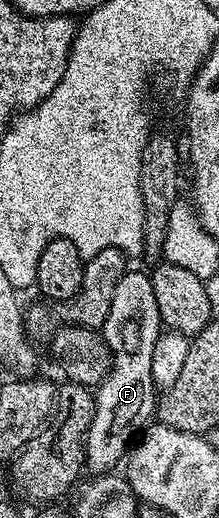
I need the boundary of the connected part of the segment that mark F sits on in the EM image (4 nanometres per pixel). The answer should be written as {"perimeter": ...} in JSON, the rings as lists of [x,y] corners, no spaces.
{"perimeter":[[[135,269],[125,271],[118,285],[114,285],[110,313],[102,328],[104,340],[108,342],[112,354],[112,368],[94,391],[92,420],[88,435],[84,438],[84,457],[89,472],[111,472],[115,468],[112,466],[128,455],[134,440],[155,416],[158,388],[150,373],[150,360],[154,353],[154,341],[158,341],[161,330],[158,301],[154,301],[151,278]]]}

